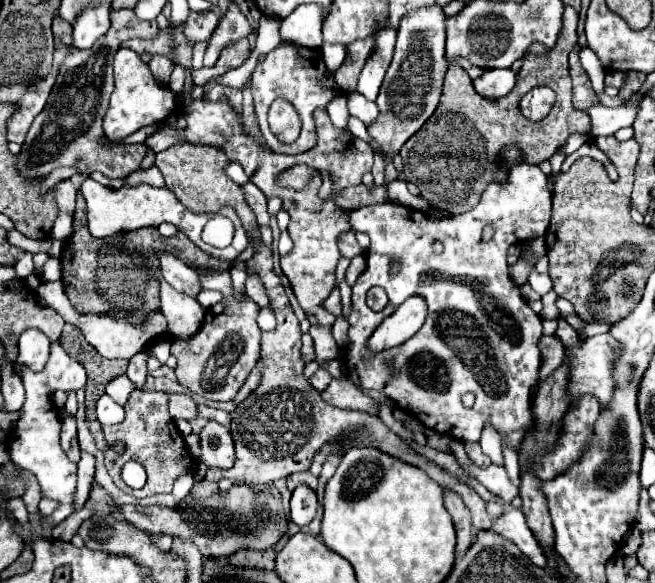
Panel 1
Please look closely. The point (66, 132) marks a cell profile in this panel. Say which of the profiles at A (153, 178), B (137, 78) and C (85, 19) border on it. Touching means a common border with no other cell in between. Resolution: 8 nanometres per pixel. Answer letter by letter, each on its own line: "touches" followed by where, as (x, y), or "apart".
A: touches (130, 172)
B: touches (110, 94)
C: touches (101, 37)

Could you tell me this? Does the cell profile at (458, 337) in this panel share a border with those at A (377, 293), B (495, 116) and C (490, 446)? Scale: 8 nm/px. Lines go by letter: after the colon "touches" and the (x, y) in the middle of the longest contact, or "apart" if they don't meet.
A: touches (384, 306)
B: touches (492, 182)
C: touches (494, 429)

